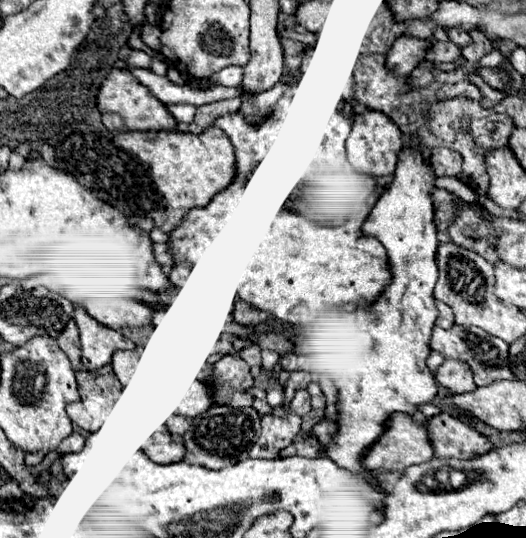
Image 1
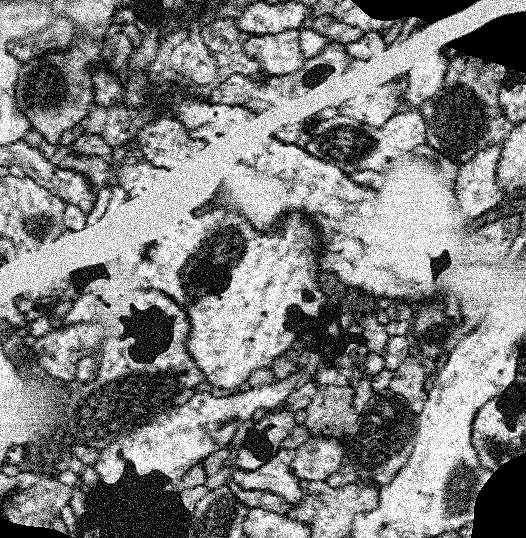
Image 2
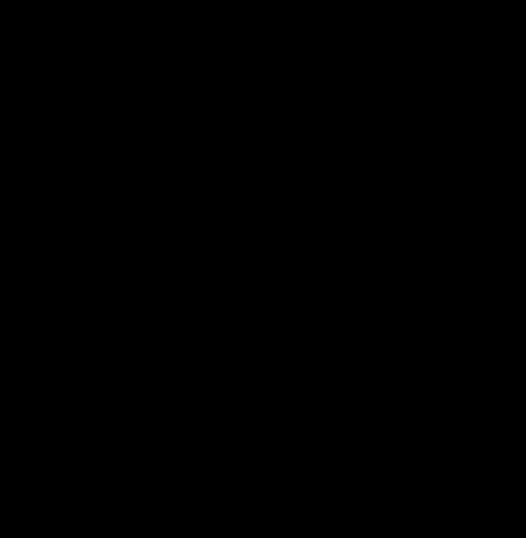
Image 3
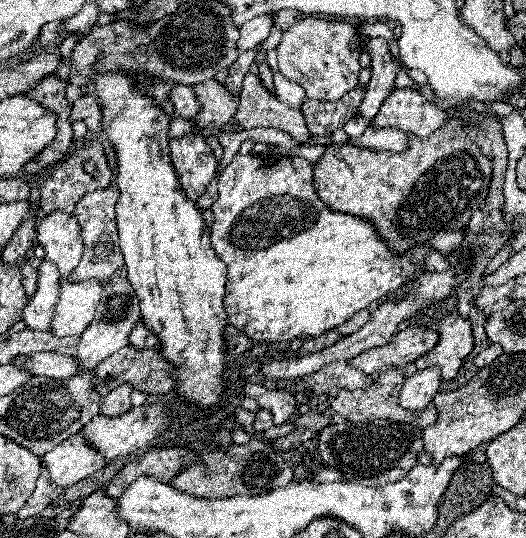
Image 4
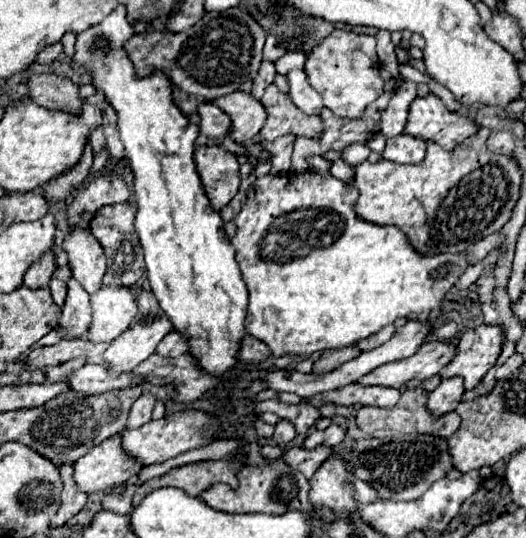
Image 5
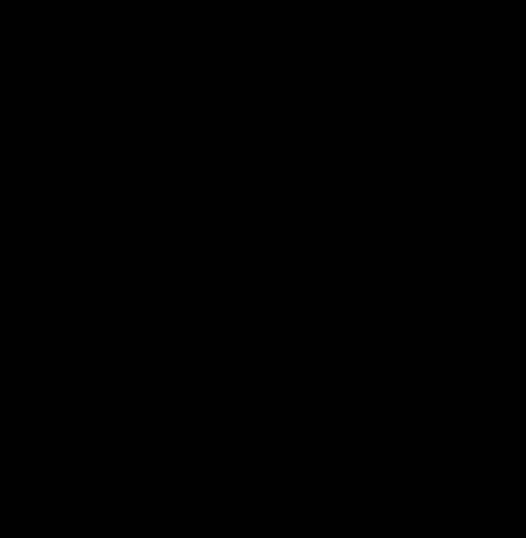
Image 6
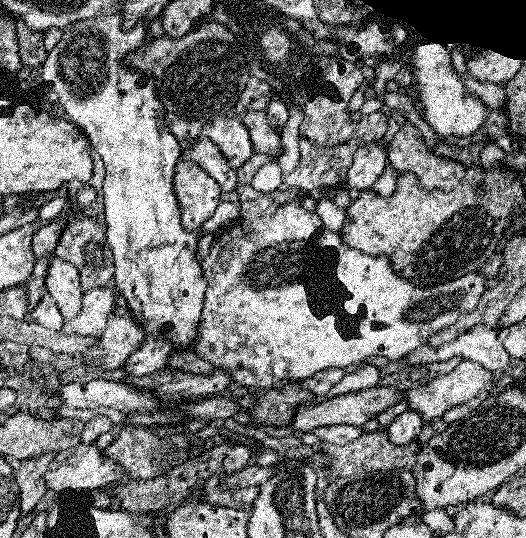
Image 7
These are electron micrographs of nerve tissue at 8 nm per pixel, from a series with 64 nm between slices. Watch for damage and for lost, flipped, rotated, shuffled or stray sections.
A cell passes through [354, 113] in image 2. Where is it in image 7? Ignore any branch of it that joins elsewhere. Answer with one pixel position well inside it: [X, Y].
[92, 321]

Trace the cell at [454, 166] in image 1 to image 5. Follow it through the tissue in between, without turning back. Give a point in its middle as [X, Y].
[114, 226]

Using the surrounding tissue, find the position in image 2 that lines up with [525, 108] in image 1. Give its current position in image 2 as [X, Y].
[216, 4]

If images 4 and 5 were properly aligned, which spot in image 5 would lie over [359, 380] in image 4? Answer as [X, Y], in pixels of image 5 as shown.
[381, 395]

